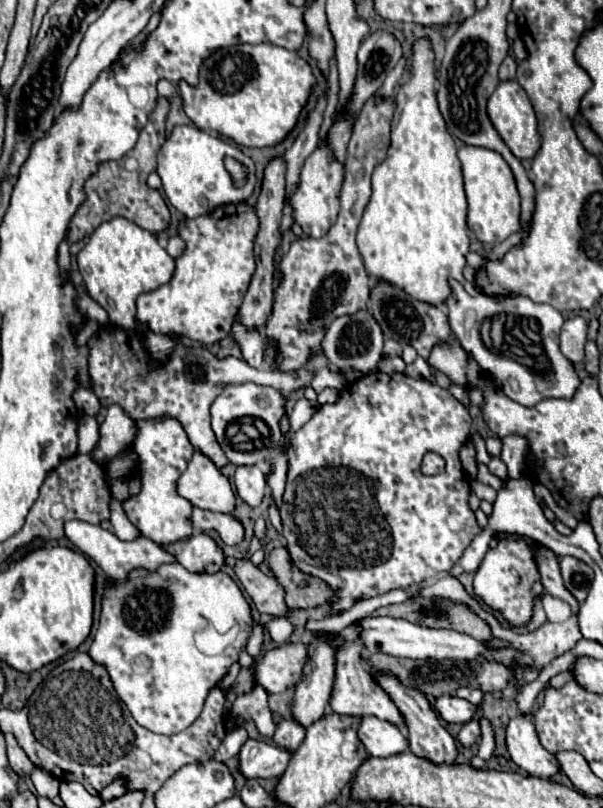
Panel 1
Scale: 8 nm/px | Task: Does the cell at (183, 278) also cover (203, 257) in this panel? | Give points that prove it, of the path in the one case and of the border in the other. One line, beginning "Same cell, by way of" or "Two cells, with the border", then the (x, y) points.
Same cell, by way of (190, 258)

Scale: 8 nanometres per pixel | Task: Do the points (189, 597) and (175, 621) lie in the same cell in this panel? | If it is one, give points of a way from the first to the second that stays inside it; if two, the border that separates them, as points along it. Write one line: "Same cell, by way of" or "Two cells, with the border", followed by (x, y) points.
Same cell, by way of (180, 607)

